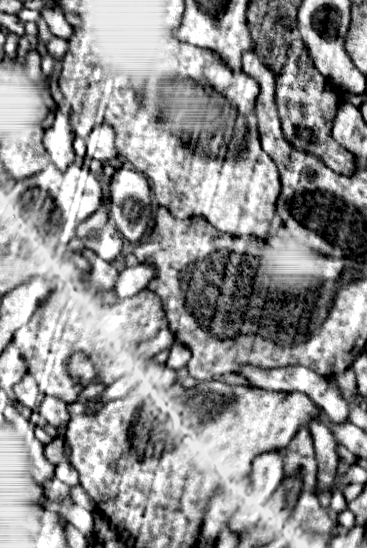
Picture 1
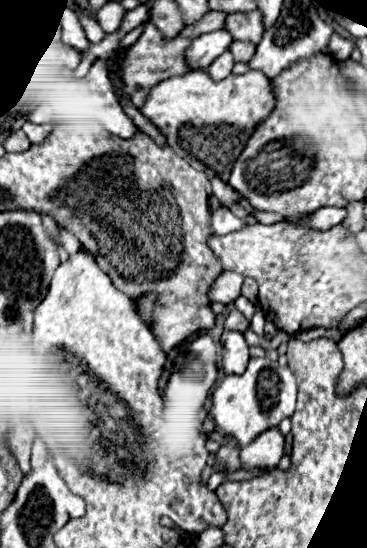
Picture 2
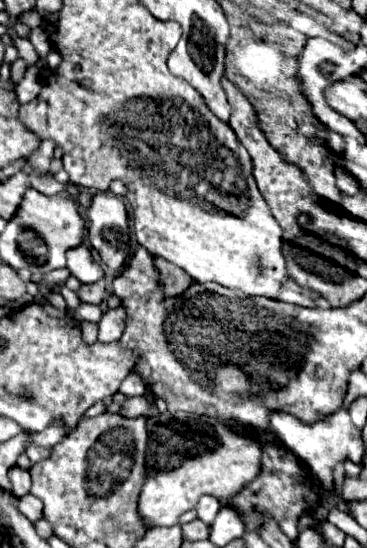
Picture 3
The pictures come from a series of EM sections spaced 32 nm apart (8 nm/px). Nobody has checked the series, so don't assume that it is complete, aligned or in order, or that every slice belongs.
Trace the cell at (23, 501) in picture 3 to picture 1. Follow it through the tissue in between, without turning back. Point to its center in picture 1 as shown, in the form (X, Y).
(66, 473)

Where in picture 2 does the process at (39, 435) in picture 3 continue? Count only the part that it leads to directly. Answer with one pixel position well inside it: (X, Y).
(325, 217)

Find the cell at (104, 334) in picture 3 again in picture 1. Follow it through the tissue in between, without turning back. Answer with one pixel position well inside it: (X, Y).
(132, 281)

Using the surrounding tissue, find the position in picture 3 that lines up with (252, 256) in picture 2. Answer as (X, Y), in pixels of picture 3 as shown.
(99, 363)

